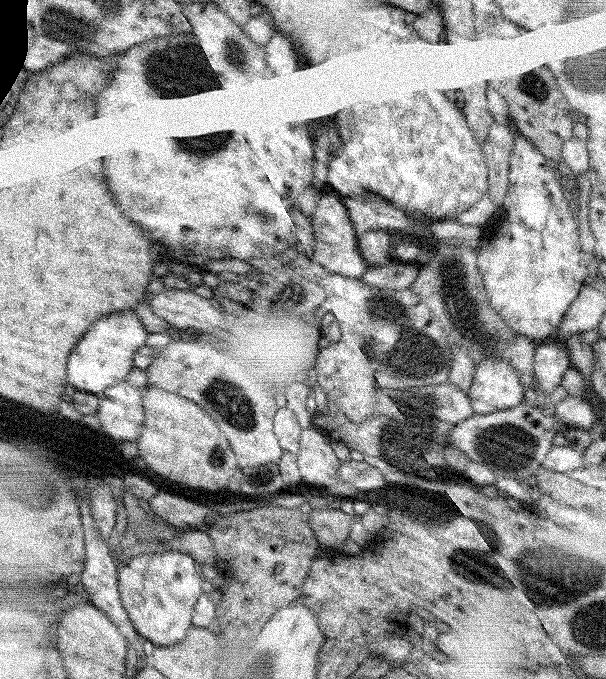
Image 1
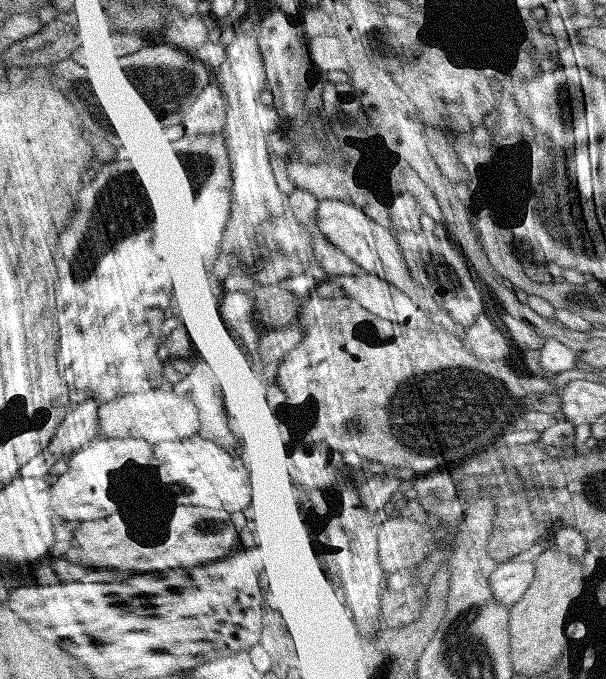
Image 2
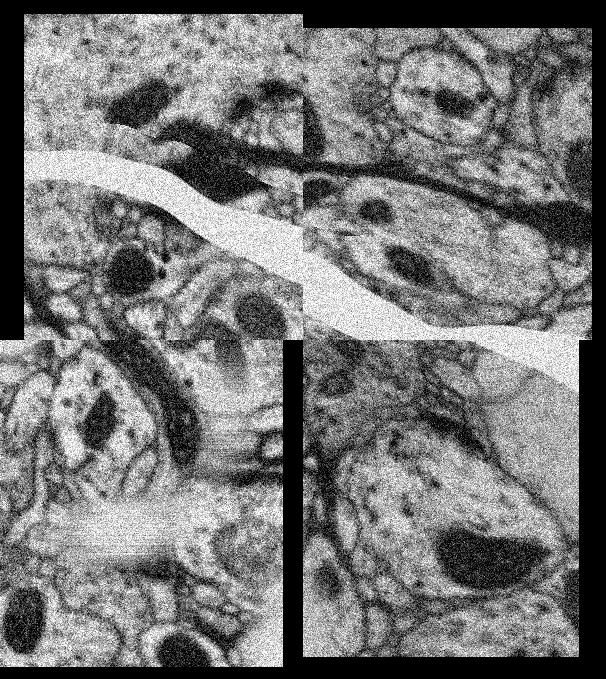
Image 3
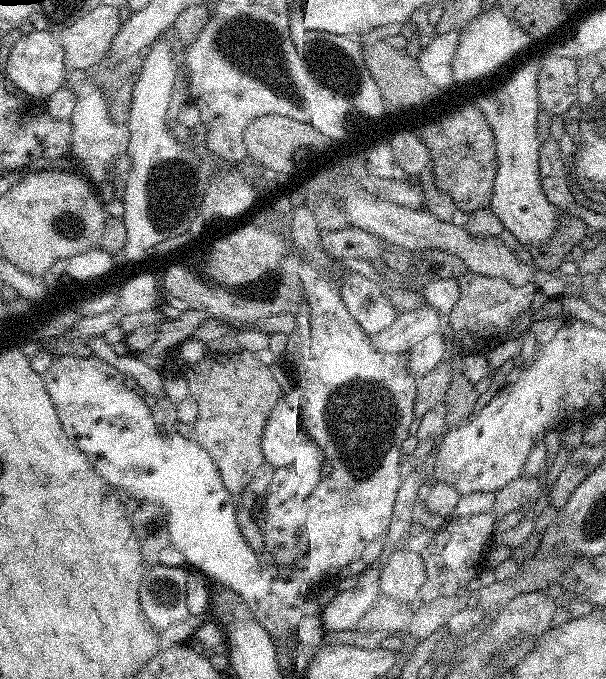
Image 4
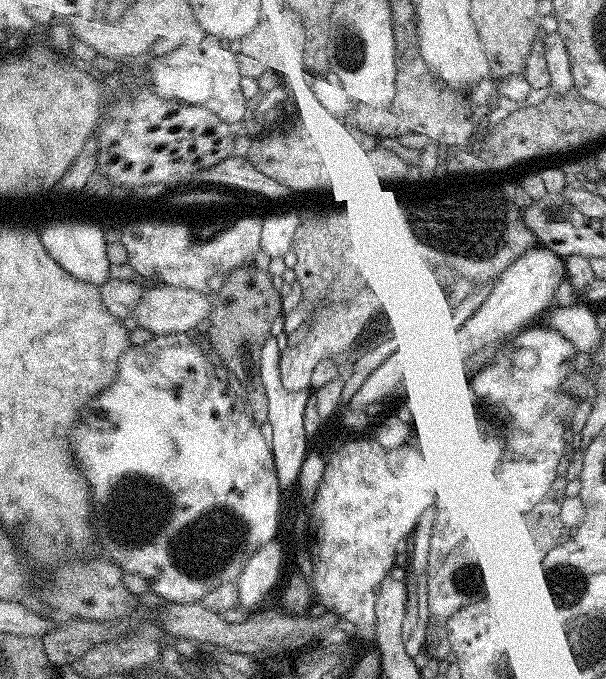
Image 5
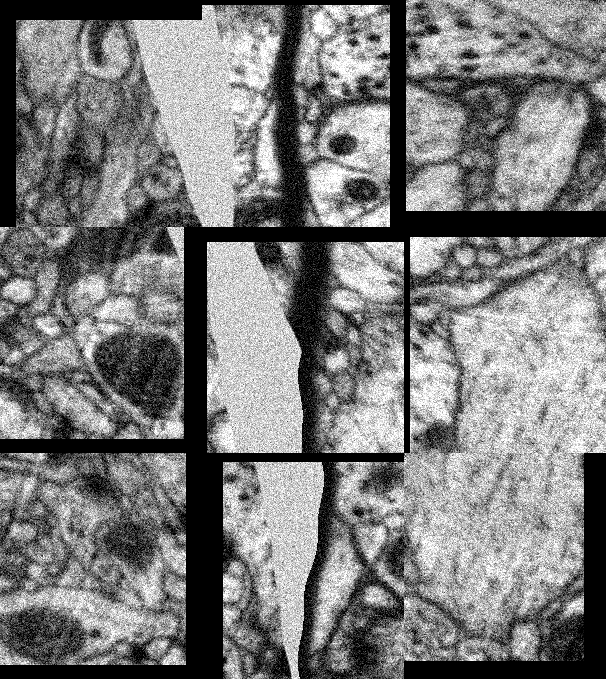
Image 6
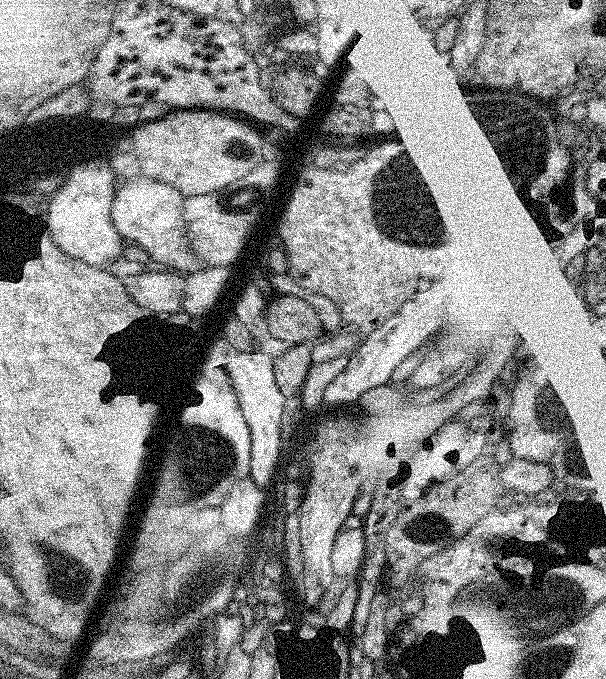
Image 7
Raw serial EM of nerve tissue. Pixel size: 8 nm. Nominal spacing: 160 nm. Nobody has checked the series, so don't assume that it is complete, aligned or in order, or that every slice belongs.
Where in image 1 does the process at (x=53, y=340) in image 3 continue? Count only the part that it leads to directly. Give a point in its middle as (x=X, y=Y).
(x=551, y=361)

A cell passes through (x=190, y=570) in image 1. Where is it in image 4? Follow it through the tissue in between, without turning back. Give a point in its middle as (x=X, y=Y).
(x=37, y=61)

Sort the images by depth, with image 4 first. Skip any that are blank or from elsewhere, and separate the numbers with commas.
4, 6, 2, 7, 5, 1, 3

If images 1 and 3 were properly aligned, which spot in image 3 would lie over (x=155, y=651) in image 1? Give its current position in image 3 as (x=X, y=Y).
(x=434, y=34)

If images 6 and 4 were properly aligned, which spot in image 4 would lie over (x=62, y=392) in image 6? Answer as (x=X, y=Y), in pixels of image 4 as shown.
(x=446, y=424)

